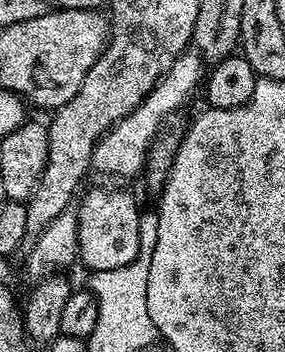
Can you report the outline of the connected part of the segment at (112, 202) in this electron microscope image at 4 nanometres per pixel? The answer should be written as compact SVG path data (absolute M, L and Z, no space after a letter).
M91 189L78 202L77 216L79 218L79 256L87 271L113 271L113 267L125 267L133 263L139 254L139 218L141 208L135 202L135 197L127 189Z

